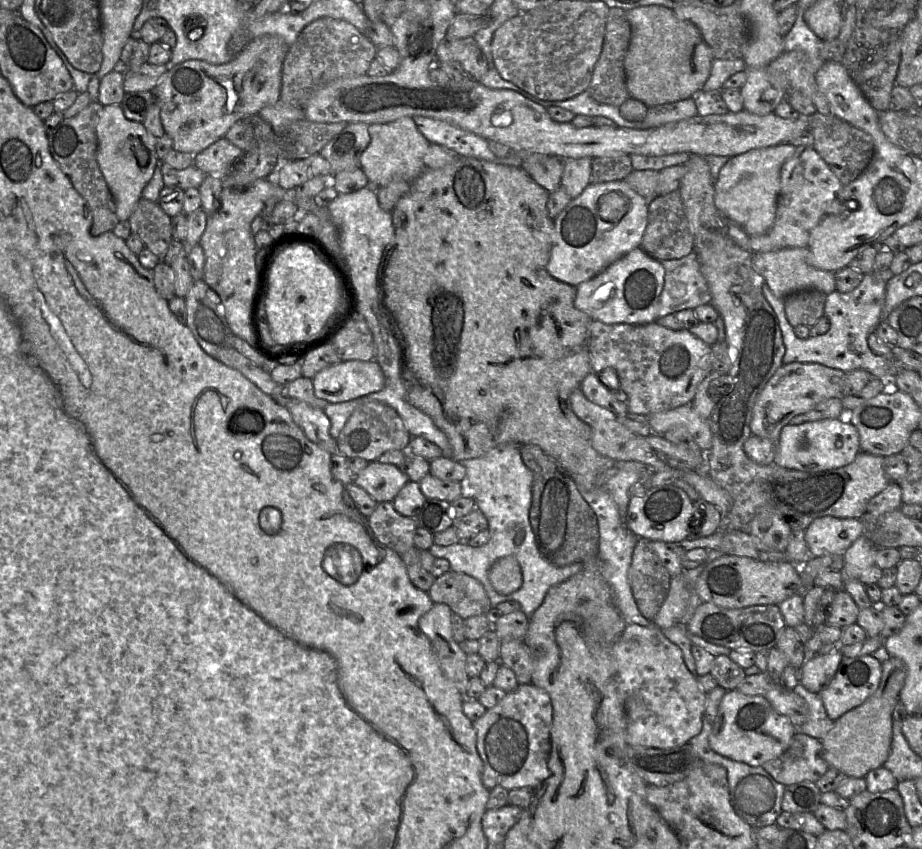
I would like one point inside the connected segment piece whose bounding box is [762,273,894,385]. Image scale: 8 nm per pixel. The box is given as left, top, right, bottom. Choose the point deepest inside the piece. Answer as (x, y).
(854, 315)

